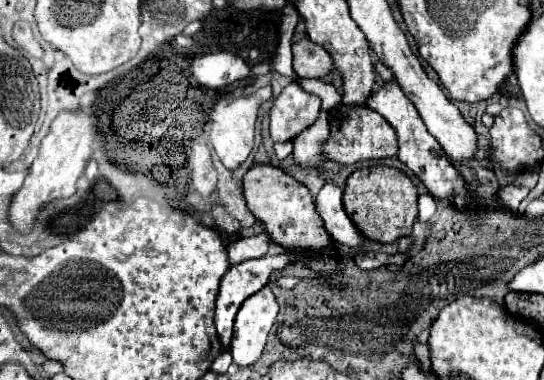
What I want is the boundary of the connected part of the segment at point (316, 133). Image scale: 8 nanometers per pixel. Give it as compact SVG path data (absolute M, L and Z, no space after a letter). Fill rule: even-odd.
M320 112L316 124L300 132L294 144L294 162L302 168L322 168L326 164L324 156L320 156L320 148L324 148L324 140L328 140L328 112ZM316 156L316 158L312 158Z

